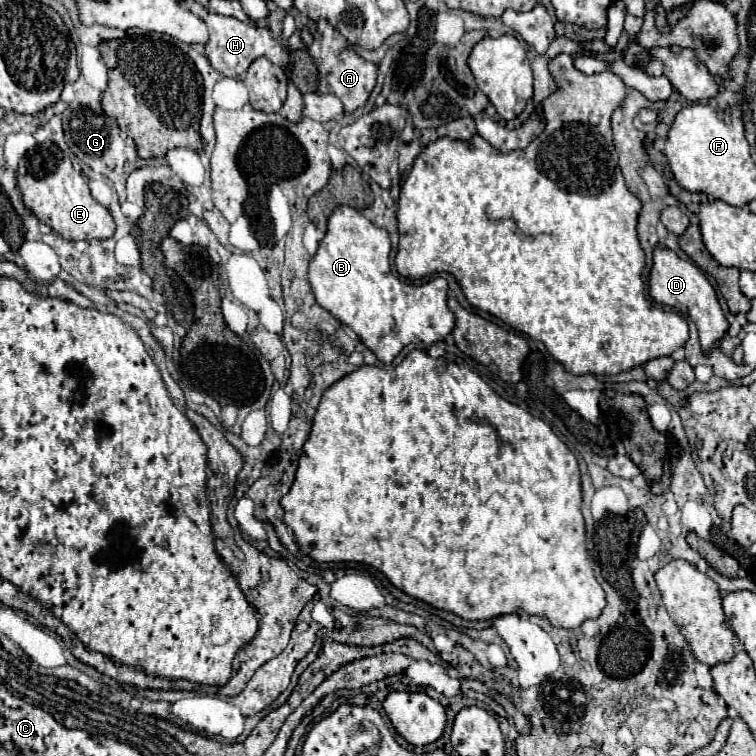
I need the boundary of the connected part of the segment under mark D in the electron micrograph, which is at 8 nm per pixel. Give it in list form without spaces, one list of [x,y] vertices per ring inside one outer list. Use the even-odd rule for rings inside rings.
[[[663,246],[655,248],[653,268],[651,268],[651,276],[649,276],[649,294],[657,304],[673,306],[695,322],[695,326],[699,330],[701,348],[705,354],[709,354],[729,330],[729,322],[721,310],[717,294],[715,294],[713,286],[709,284],[709,280],[703,276],[703,272],[693,262],[681,260],[675,252],[671,252]]]

